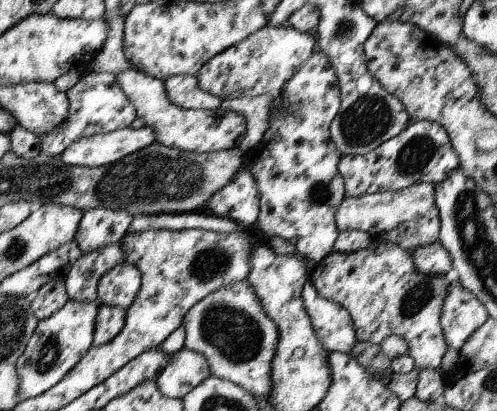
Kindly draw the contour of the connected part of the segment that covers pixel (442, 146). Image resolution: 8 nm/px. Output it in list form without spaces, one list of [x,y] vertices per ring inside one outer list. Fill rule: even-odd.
[[[416,121],[400,134],[377,146],[365,155],[342,154],[338,170],[344,179],[345,196],[397,191],[416,183],[433,185],[448,178],[459,169],[459,156],[451,143],[447,130],[436,121]]]

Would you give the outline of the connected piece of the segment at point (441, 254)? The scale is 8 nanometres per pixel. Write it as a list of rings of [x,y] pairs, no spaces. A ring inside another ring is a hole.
[[[438,240],[435,243],[418,247],[412,252],[416,272],[425,275],[446,275],[453,268],[450,253]]]

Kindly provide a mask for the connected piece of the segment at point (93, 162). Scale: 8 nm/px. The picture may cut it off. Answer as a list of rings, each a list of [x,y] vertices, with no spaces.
[[[148,125],[138,129],[126,127],[79,138],[61,154],[61,160],[68,166],[106,166],[150,146],[155,138],[155,130]]]

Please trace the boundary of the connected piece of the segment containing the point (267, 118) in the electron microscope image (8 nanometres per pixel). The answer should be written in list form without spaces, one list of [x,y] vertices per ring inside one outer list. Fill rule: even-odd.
[[[259,94],[255,97],[236,97],[224,99],[220,108],[240,113],[245,121],[247,136],[239,144],[242,152],[259,147],[263,140],[263,134],[269,129],[271,122],[271,109],[275,98],[272,94]]]

